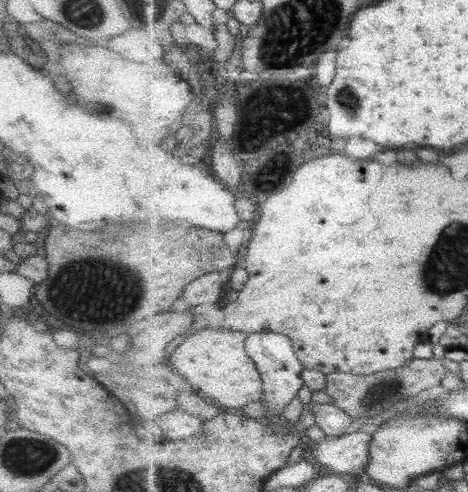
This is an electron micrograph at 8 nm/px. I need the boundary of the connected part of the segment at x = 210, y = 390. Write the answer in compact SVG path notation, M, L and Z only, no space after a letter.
M204 324L200 329L204 331L182 343L182 351L178 351L178 367L182 367L182 375L186 375L194 387L228 407L243 409L250 403L260 402L265 395L265 385L257 365L246 351L245 343L249 334Z

